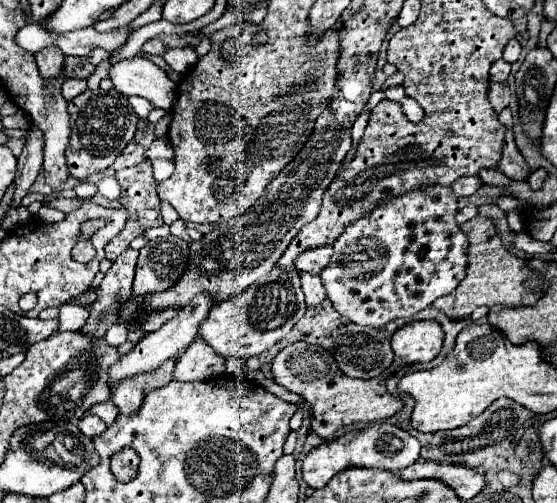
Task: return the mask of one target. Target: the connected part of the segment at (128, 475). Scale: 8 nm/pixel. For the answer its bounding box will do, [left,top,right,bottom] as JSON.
[112,449,140,481]

